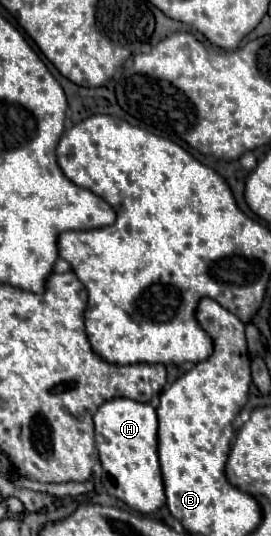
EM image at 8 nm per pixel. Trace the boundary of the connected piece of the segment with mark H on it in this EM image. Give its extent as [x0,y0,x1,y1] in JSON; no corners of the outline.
[95,399,165,513]

